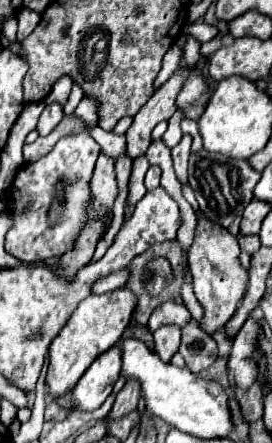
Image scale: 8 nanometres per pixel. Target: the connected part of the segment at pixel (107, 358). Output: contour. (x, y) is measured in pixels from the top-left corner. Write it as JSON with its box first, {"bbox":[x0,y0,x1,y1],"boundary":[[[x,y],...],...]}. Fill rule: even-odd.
{"bbox":[71,345,121,411],"boundary":[[[115,345],[91,363],[91,367],[85,371],[85,375],[71,391],[71,401],[77,405],[77,409],[95,411],[97,407],[101,407],[103,401],[111,395],[113,385],[119,379],[119,371],[121,351]]]}

